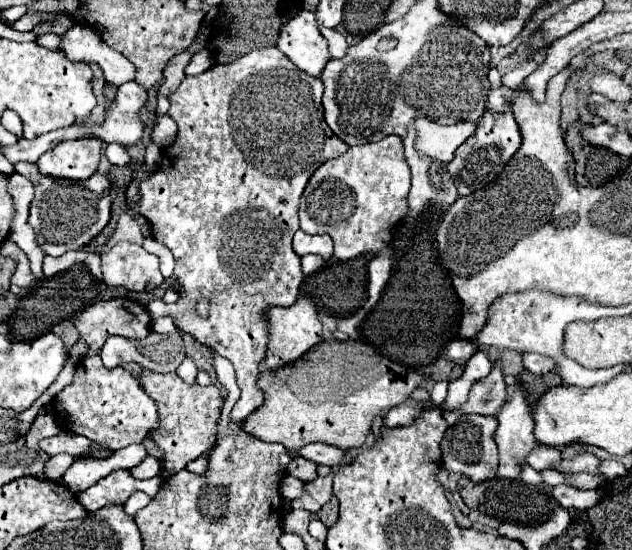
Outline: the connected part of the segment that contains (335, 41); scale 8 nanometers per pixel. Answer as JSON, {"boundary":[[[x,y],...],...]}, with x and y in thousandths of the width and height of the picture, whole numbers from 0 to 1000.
{"boundary":[[[505,47],[505,58],[517,69],[517,76],[521,76],[521,95],[524,95],[527,105],[543,105],[543,102],[549,98],[552,80],[549,80],[549,73],[546,73],[543,62],[536,62],[533,55],[521,55],[521,51],[514,51],[514,47]]]}

